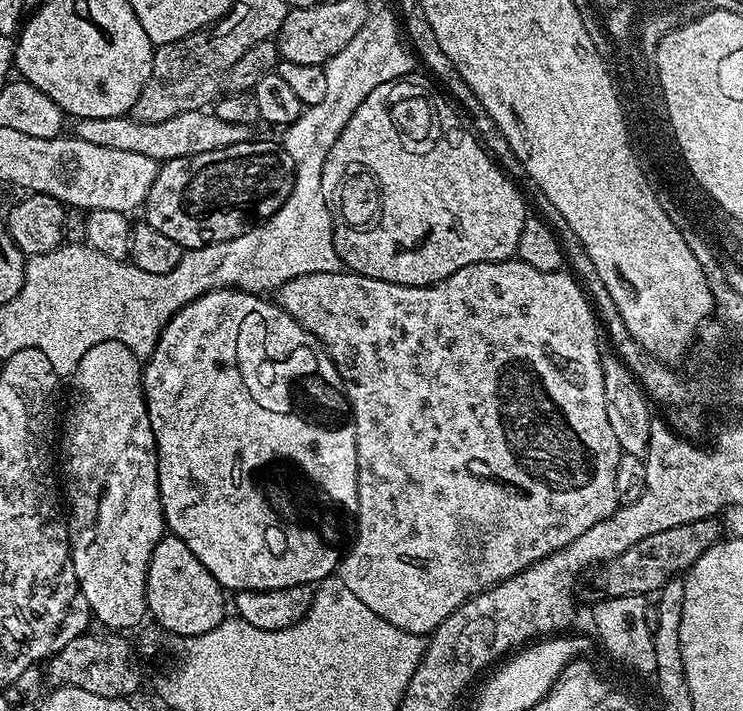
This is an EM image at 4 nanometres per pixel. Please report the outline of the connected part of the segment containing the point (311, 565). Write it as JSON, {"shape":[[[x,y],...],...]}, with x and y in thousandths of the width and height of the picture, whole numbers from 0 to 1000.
{"shape":[[[291,405],[285,411],[272,414],[266,419],[261,419],[261,425],[256,425],[250,430],[245,430],[229,447],[229,453],[218,464],[218,470],[210,477],[210,485],[205,494],[205,499],[198,502],[197,511],[191,518],[194,530],[194,564],[199,572],[199,586],[202,588],[202,599],[205,610],[210,617],[210,634],[213,646],[213,684],[215,685],[215,705],[218,706],[218,717],[221,719],[221,734],[225,747],[230,752],[245,757],[245,762],[250,762],[250,768],[256,768],[256,779],[261,779],[261,785],[266,785],[266,790],[272,790],[272,796],[277,796],[277,802],[283,802],[283,807],[288,810],[291,817],[296,820],[297,827],[311,830],[314,834],[320,833],[357,833],[361,827],[389,827],[390,824],[401,824],[402,821],[424,823],[427,819],[440,816],[458,797],[460,786],[460,769],[451,759],[451,754],[456,751],[458,743],[450,733],[456,729],[458,720],[452,713],[459,709],[468,717],[478,716],[479,696],[482,695],[482,639],[479,637],[479,596],[474,592],[474,572],[468,568],[468,558],[463,556],[463,539],[455,526],[455,520],[450,515],[450,509],[441,501],[441,492],[432,484],[431,477],[423,470],[417,470],[406,460],[398,449],[390,442],[385,442],[385,436],[378,433],[376,426],[366,428],[354,415],[343,411],[331,411],[320,405]]]}

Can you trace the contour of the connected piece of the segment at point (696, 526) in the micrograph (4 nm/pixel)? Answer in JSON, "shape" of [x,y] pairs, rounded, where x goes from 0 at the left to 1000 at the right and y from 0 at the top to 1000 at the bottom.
{"shape":[[[962,730],[935,731],[918,740],[907,740],[902,745],[886,745],[886,751],[875,751],[875,757],[864,757],[864,762],[853,762],[848,774],[837,774],[832,785],[821,785],[795,800],[797,827],[803,840],[865,838],[872,833],[887,834],[888,827],[906,813],[925,806],[927,799],[956,774],[956,768],[966,764],[972,754],[972,743]]]}

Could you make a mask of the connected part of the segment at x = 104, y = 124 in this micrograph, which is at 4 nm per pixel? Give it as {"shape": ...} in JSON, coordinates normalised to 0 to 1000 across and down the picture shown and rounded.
{"shape":[[[271,155],[240,160],[234,166],[223,166],[223,172],[190,172],[178,167],[176,162],[155,163],[153,166],[116,166],[102,169],[100,190],[110,200],[127,200],[127,205],[148,205],[148,211],[175,211],[180,217],[197,217],[197,222],[207,222],[211,228],[250,222],[261,217],[277,217],[277,211],[299,211],[299,205],[315,205],[320,200],[341,195],[342,186],[335,176],[318,172],[299,172],[289,156]]]}

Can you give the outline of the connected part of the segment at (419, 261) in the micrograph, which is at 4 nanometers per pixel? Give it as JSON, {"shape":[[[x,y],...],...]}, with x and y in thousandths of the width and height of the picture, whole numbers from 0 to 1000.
{"shape":[[[540,110],[514,115],[476,155],[471,172],[460,183],[460,188],[452,195],[458,205],[471,205],[472,214],[490,214],[490,225],[503,225],[506,231],[506,326],[503,329],[471,329],[466,321],[447,321],[447,333],[450,335],[450,352],[455,357],[459,373],[470,383],[480,383],[498,391],[509,391],[514,397],[530,397],[541,402],[557,402],[559,405],[572,405],[580,399],[595,397],[611,385],[611,380],[622,380],[622,374],[638,374],[649,368],[665,368],[666,366],[686,366],[694,360],[694,347],[697,346],[697,329],[703,329],[705,305],[705,281],[700,277],[700,270],[678,249],[678,242],[666,231],[664,221],[655,208],[646,201],[639,186],[634,179],[627,177],[626,170],[614,165],[615,153],[607,145],[598,146],[599,131],[596,128],[585,129],[576,118],[569,118],[561,110]]]}

